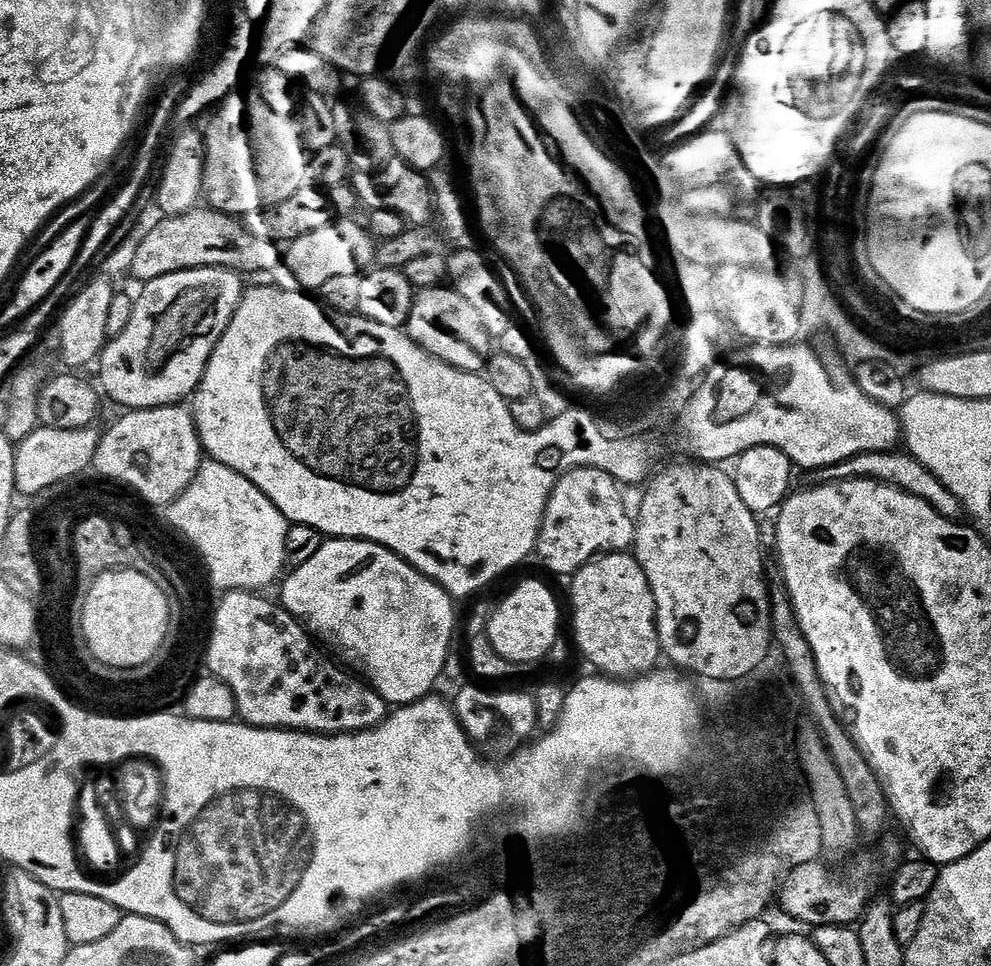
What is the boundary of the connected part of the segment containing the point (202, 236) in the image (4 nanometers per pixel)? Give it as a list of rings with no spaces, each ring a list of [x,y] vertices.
[[[197,206],[181,216],[166,216],[160,226],[147,234],[145,241],[138,246],[130,276],[139,282],[147,282],[195,268],[230,268],[241,274],[271,274],[281,255],[277,245],[254,238],[237,217],[227,216],[211,206]]]

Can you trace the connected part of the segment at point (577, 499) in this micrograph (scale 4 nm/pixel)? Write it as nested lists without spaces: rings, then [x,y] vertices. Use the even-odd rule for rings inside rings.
[[[575,468],[570,470],[560,479],[558,486],[554,486],[554,490],[550,494],[550,502],[546,504],[546,514],[544,521],[540,527],[540,537],[536,543],[535,555],[540,556],[540,560],[553,572],[556,576],[565,576],[571,578],[575,576],[577,570],[582,566],[586,566],[591,560],[596,559],[597,556],[607,552],[628,552],[636,543],[636,521],[633,513],[628,513],[628,508],[624,505],[624,496],[622,493],[621,485],[617,484],[616,479],[612,477],[606,470],[598,470],[597,468]]]

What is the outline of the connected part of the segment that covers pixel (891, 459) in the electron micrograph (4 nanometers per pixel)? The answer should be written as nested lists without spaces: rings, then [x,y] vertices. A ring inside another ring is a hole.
[[[904,450],[858,454],[841,464],[819,469],[815,476],[816,484],[833,484],[839,480],[873,480],[879,484],[894,486],[914,498],[922,498],[930,507],[938,510],[940,516],[956,518],[962,512],[960,499],[950,490],[946,490],[946,486],[942,486],[942,482],[938,482],[938,478],[934,478],[934,474],[930,474],[930,470],[926,470],[926,466],[922,466],[922,462],[918,462]]]

